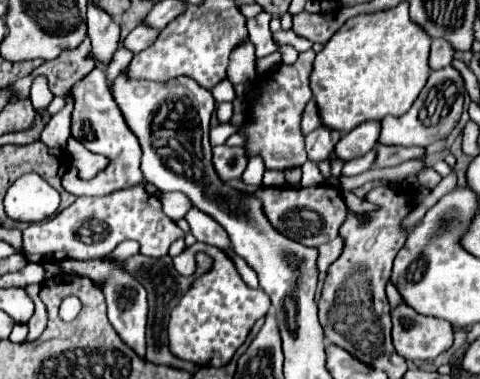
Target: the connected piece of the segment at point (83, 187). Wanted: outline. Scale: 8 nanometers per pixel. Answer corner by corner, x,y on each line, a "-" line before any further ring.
101,68
91,70
85,78
81,78
73,88
69,90
73,98
73,114
71,114
71,136
85,144
87,150
99,152
107,156
109,164
107,168
97,174
91,181
80,181
78,173
65,173
61,179
62,186
69,193
79,196
107,196
111,192
131,188
131,186
147,186
145,176
139,170
139,158
141,148
135,138
135,134
125,126
125,118
121,118
121,110
117,110
117,102
113,100
105,72

